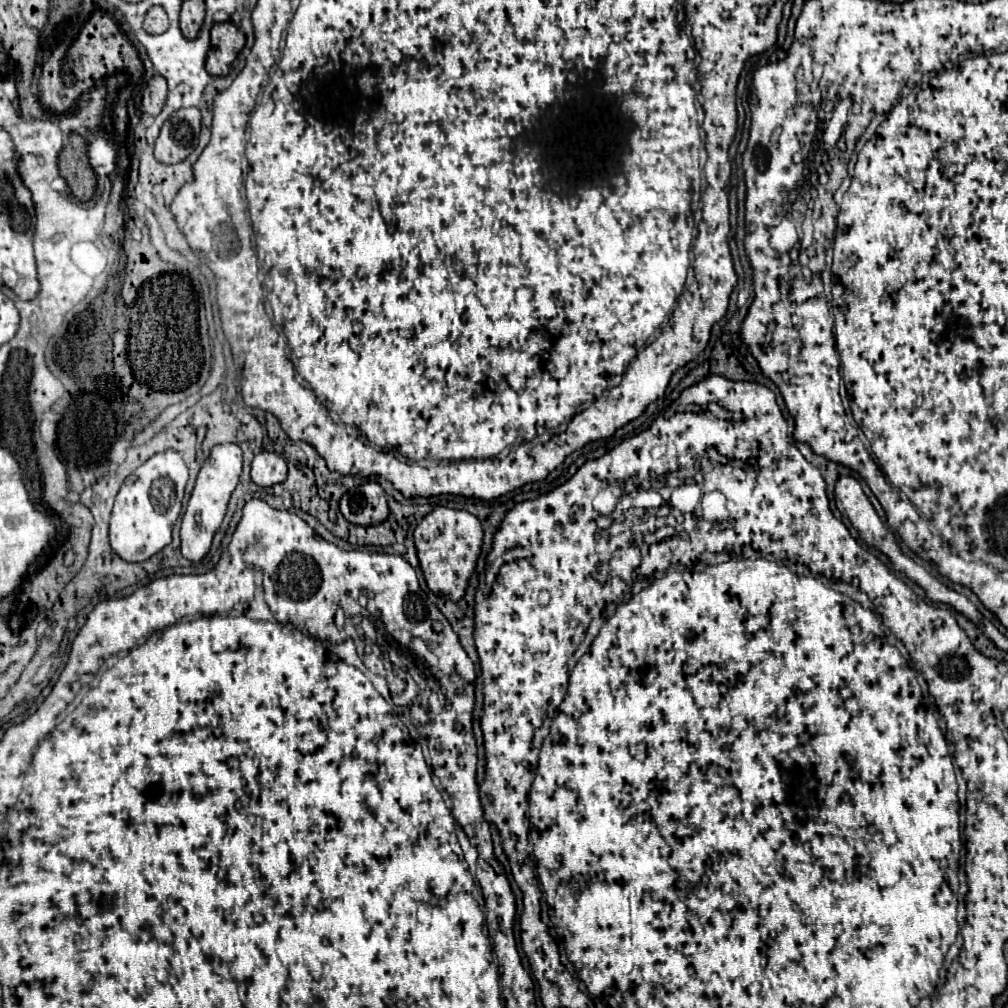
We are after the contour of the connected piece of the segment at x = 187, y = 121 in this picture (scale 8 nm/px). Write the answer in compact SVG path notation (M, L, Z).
M180 108L170 114L162 124L160 136L156 138L156 160L164 164L176 164L184 160L196 146L200 134L200 110Z

